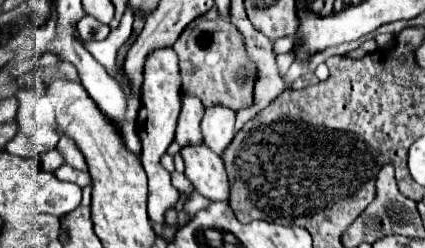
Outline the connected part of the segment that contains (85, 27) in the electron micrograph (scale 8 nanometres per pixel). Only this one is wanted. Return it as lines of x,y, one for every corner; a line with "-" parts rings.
86,16
84,20
80,20
78,24
78,32
82,42
92,42
92,40
104,40
110,34
110,26
98,22
92,16

